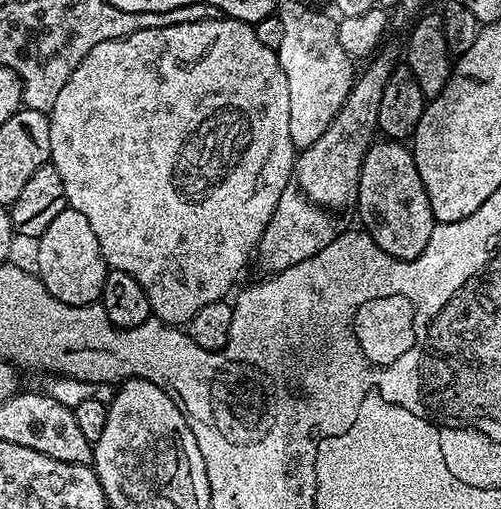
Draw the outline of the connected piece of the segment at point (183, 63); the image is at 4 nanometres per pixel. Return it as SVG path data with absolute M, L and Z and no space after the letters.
M229 18L201 20L200 22L173 24L163 28L149 28L148 30L140 30L136 34L128 34L124 38L112 38L108 42L100 42L100 46L92 46L92 50L88 50L88 54L84 54L80 66L76 66L76 70L72 70L68 82L64 82L64 90L60 90L60 95L56 97L56 102L48 115L50 118L50 137L52 138L50 163L56 166L56 170L60 170L60 179L64 181L64 194L66 195L67 205L80 210L80 214L84 214L84 218L88 218L88 222L92 225L92 230L96 233L96 242L100 242L100 252L107 265L113 270L124 270L126 274L132 274L144 286L144 290L148 294L151 313L164 324L182 326L194 317L196 310L208 306L208 302L216 302L223 299L227 295L225 292L237 282L238 275L242 272L242 267L249 260L251 263L260 238L276 210L276 202L280 202L280 194L284 190L284 186L288 186L290 175L294 169L294 157L296 155L292 134L288 130L288 78L284 78L284 70L278 61L277 51L264 46L264 42L260 42L260 38L256 38L254 25Z

